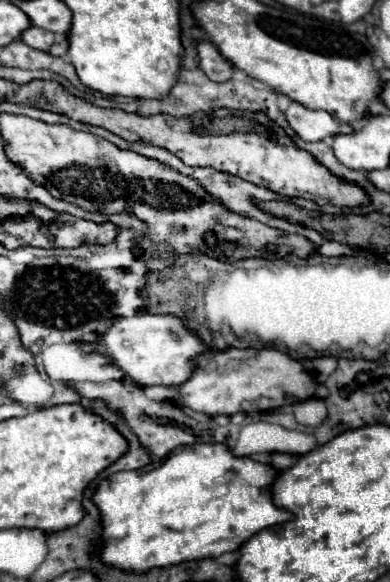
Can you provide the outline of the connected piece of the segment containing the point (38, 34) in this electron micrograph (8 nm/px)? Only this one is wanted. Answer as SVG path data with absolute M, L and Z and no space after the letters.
M31 26L31 28L23 30L19 38L21 38L27 46L31 46L31 48L35 48L35 50L49 50L49 46L55 42L53 32L43 30L43 28L37 28L37 26Z

